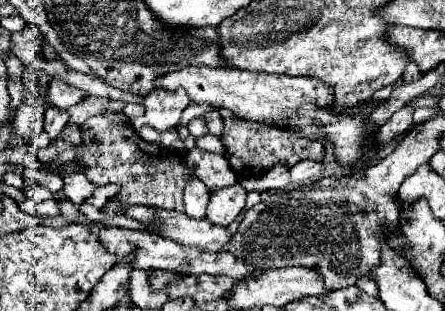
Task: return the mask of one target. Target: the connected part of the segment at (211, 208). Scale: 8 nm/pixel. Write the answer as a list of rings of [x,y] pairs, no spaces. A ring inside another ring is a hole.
[[[233,183],[225,189],[215,191],[207,205],[207,219],[213,221],[213,225],[217,223],[227,227],[243,211],[245,197],[247,197],[247,191],[239,183]]]

